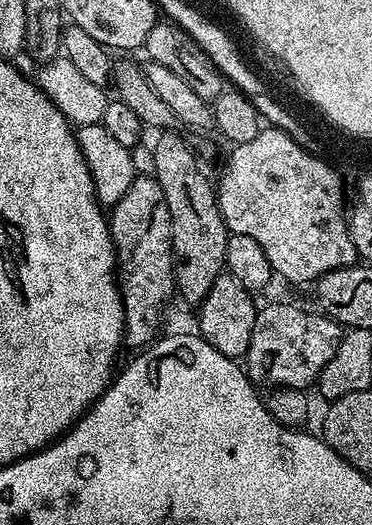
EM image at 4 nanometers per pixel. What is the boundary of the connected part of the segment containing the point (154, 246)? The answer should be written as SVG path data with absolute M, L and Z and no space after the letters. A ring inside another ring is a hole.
M137 175L127 194L112 205L107 219L117 255L117 278L125 311L123 340L133 350L141 350L158 339L157 323L165 312L165 303L175 296L171 210L167 210L167 198L163 198L163 186L159 186L156 176Z

